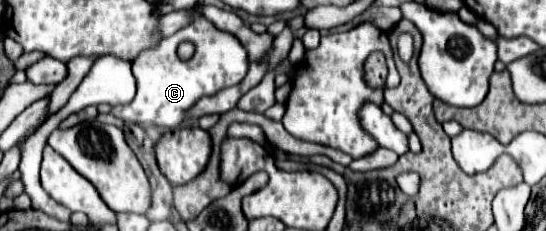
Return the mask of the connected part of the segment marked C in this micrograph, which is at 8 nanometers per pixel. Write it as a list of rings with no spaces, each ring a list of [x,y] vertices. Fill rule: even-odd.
[[[195,17],[195,21],[171,37],[165,37],[157,49],[141,53],[133,61],[133,75],[137,79],[137,95],[127,105],[115,105],[111,113],[123,121],[131,123],[153,123],[163,129],[179,129],[187,119],[187,111],[201,99],[219,93],[231,85],[243,81],[249,71],[249,57],[245,47],[233,37],[217,29],[205,17]],[[189,41],[195,45],[195,53],[191,59],[183,61],[177,55],[177,47]]]

